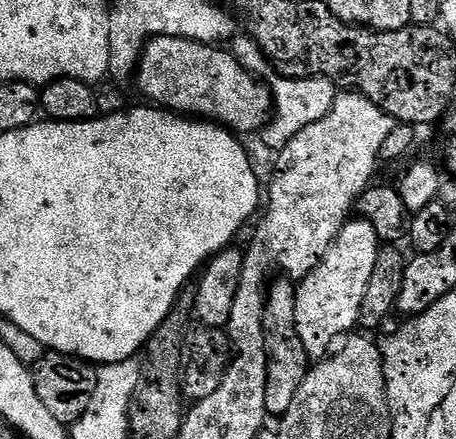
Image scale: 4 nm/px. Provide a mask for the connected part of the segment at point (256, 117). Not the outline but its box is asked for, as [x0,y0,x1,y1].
[134,37,274,135]

